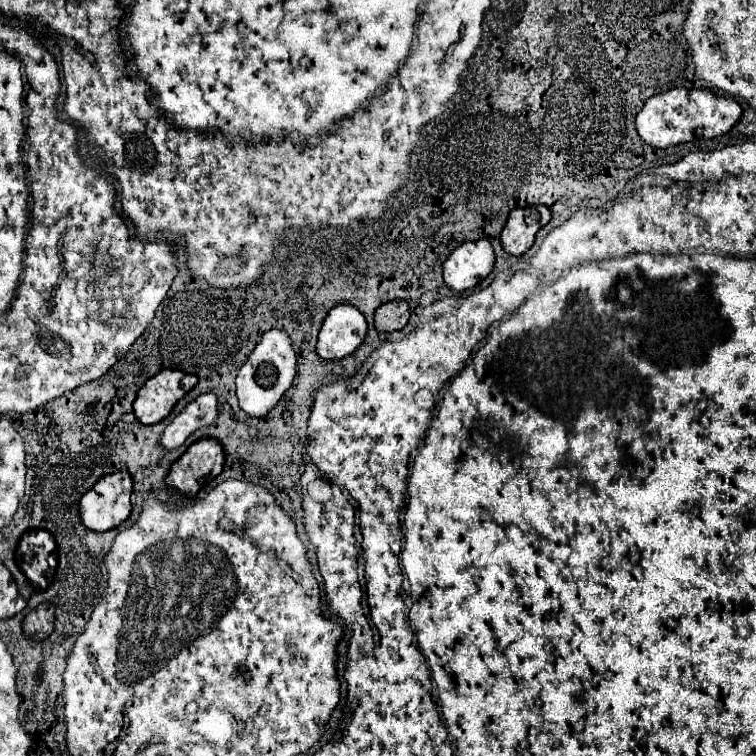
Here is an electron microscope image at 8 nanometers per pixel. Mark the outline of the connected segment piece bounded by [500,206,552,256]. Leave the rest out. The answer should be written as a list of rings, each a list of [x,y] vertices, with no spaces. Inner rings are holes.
[[[540,206],[538,208],[540,212],[540,220],[534,222],[534,224],[526,224],[526,216],[524,216],[524,210],[522,208],[514,208],[508,216],[508,222],[500,234],[500,242],[504,246],[504,250],[508,254],[514,254],[514,256],[522,256],[532,244],[534,244],[534,236],[536,232],[550,222],[550,210],[546,206]]]

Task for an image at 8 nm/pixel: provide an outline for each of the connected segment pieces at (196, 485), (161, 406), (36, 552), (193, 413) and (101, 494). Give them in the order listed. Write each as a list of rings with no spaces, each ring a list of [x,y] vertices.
[[[214,438],[194,442],[186,454],[172,464],[166,484],[186,496],[196,496],[208,478],[216,478],[224,468],[224,448]]]
[[[160,370],[152,376],[134,400],[134,414],[142,424],[156,424],[164,420],[172,406],[196,386],[198,378],[194,374],[184,374],[180,370]]]
[[[28,530],[16,548],[16,564],[36,590],[46,590],[56,572],[56,542],[46,530]]]
[[[212,392],[200,394],[196,400],[188,402],[188,406],[182,412],[178,412],[176,418],[166,426],[166,430],[160,436],[160,444],[168,450],[174,450],[182,446],[194,430],[214,424],[216,416],[216,396]]]
[[[114,472],[102,476],[80,498],[80,520],[92,532],[106,532],[116,528],[130,516],[132,478],[128,472]]]

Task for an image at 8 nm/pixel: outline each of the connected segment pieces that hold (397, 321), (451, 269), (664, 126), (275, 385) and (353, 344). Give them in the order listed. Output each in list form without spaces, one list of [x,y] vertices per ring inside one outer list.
[[[392,300],[392,302],[382,304],[376,310],[374,326],[378,332],[394,332],[394,330],[402,330],[408,324],[408,318],[410,318],[408,302]]]
[[[488,240],[464,242],[444,262],[444,282],[456,292],[474,288],[494,268],[494,250]]]
[[[672,88],[648,98],[636,116],[640,138],[654,148],[668,148],[698,138],[716,138],[734,128],[742,116],[742,106],[728,96],[714,94],[708,88]]]
[[[268,330],[236,376],[236,396],[240,408],[254,418],[266,416],[268,410],[272,410],[282,398],[282,394],[292,386],[294,376],[296,376],[296,354],[292,350],[290,336],[284,330]]]
[[[350,304],[334,306],[324,318],[318,334],[318,356],[324,360],[338,360],[350,356],[362,344],[366,328],[366,318],[358,308]]]

